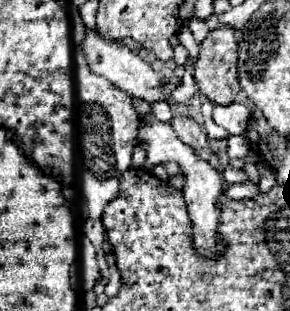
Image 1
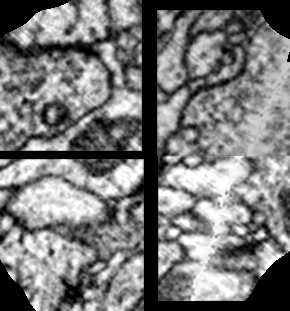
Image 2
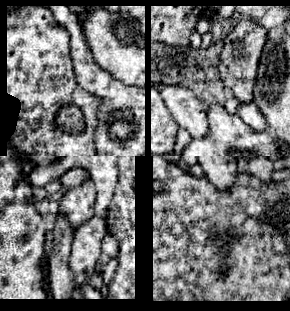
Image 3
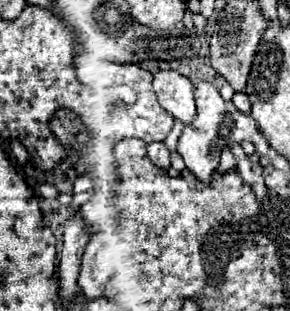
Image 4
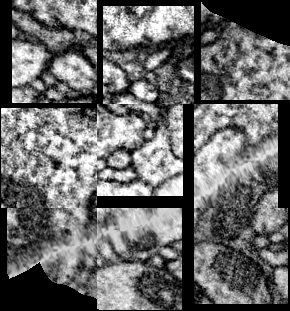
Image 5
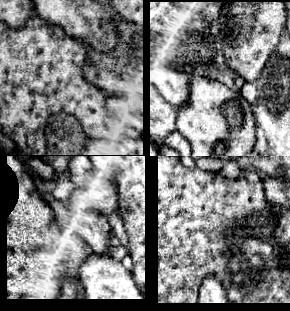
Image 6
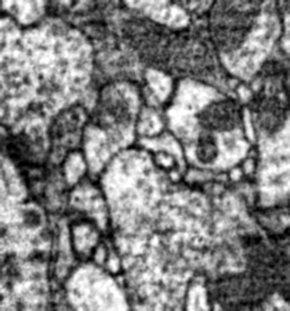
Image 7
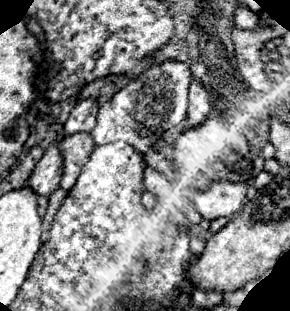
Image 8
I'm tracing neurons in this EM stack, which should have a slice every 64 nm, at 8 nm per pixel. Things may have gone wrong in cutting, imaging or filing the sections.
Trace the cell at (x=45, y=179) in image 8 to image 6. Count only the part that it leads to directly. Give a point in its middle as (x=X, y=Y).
(x=95, y=229)

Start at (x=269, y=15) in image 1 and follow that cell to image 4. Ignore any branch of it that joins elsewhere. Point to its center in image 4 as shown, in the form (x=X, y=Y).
(x=282, y=101)

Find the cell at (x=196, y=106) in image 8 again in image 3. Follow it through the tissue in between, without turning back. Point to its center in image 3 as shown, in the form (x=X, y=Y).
(x=185, y=108)

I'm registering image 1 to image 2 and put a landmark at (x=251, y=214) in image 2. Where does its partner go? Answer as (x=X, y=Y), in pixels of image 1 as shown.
(x=247, y=186)

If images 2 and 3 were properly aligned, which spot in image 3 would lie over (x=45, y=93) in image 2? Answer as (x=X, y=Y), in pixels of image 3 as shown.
(x=48, y=122)

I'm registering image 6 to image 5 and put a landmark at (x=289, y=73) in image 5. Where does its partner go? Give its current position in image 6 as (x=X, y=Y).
(x=15, y=54)

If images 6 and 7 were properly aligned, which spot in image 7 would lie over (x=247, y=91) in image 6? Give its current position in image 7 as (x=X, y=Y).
(x=240, y=96)

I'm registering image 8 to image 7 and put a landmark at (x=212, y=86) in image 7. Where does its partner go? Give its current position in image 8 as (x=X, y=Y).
(x=244, y=138)

